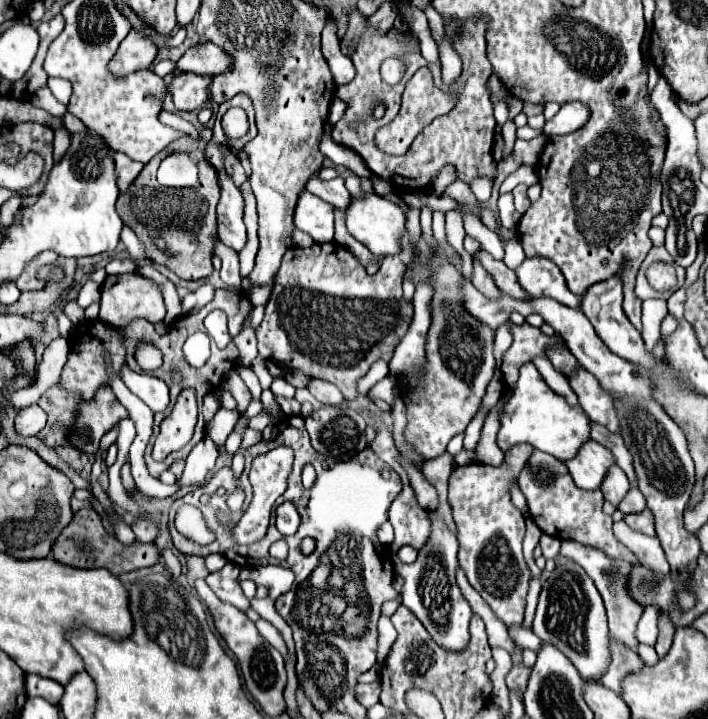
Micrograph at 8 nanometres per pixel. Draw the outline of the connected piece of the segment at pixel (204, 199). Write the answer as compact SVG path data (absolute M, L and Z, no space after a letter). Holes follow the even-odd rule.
M170 150L160 152L144 166L144 170L128 188L128 192L118 198L116 210L122 222L128 224L136 232L138 240L146 246L146 258L150 262L164 264L184 280L200 280L206 276L206 272L214 270L212 256L214 256L214 238L216 238L216 204L220 200L218 172L212 164L208 164L206 160L200 160L198 186L192 186L192 188L160 186L156 180L156 170L162 158L166 158L166 154L170 154ZM154 236L164 238L170 250L170 256L152 244Z

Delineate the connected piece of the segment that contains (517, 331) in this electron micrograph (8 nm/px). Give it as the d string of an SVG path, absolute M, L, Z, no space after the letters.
M510 322L510 334L512 334L512 346L508 348L508 352L504 356L504 364L502 364L506 388L514 386L522 364L532 362L538 356L546 358L548 348L564 344L558 336L546 336L546 334L542 334L540 328L534 328L528 322L524 322L520 326Z

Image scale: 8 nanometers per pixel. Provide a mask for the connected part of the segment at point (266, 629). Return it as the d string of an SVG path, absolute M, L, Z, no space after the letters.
M260 618L260 620L256 622L256 628L258 628L258 632L260 632L274 648L278 648L280 652L286 652L286 644L284 644L280 632L278 632L268 620L262 620L262 618Z

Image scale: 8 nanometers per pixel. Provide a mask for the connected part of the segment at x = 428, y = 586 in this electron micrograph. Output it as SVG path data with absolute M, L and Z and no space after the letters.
M428 510L428 518L432 522L430 538L426 540L426 546L418 550L416 562L404 566L402 570L402 604L414 612L414 616L424 624L424 628L432 634L438 646L446 650L464 650L470 640L468 624L472 618L472 610L468 600L462 596L460 588L456 586L458 540L454 532L448 530L448 526L436 510Z

